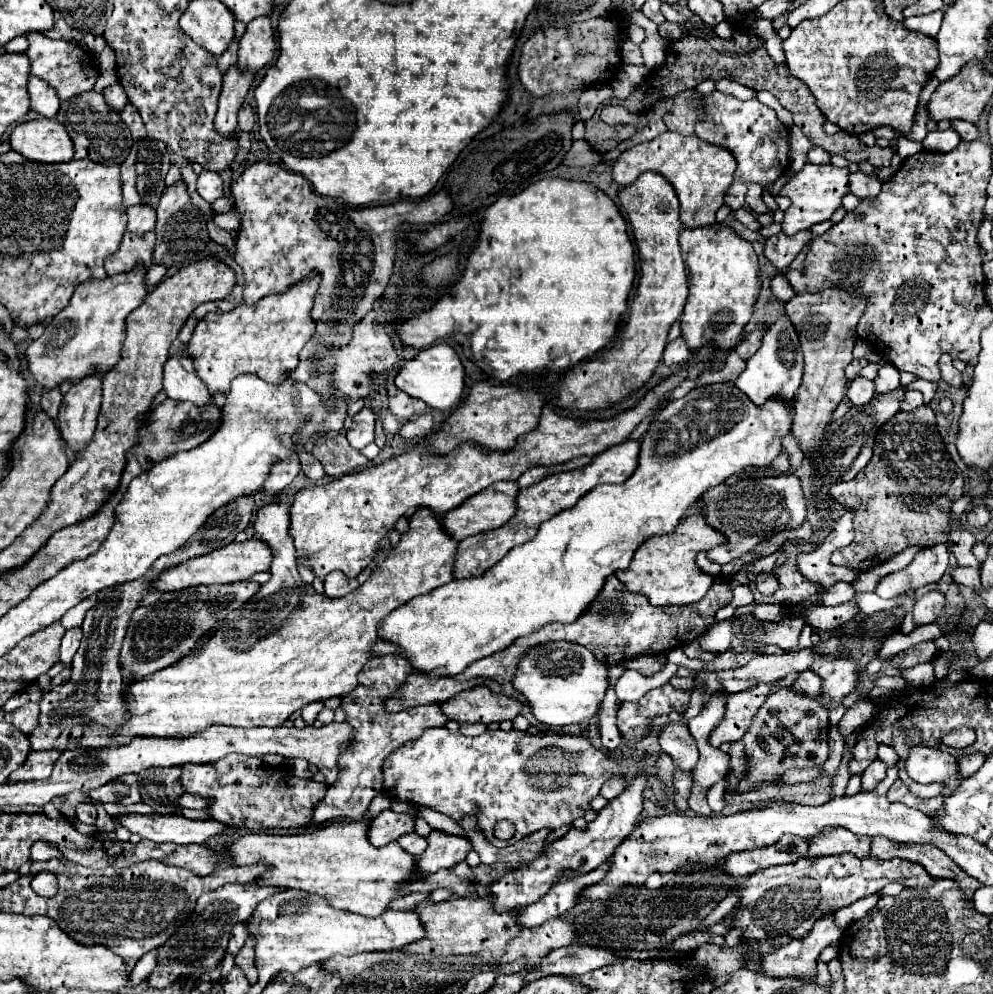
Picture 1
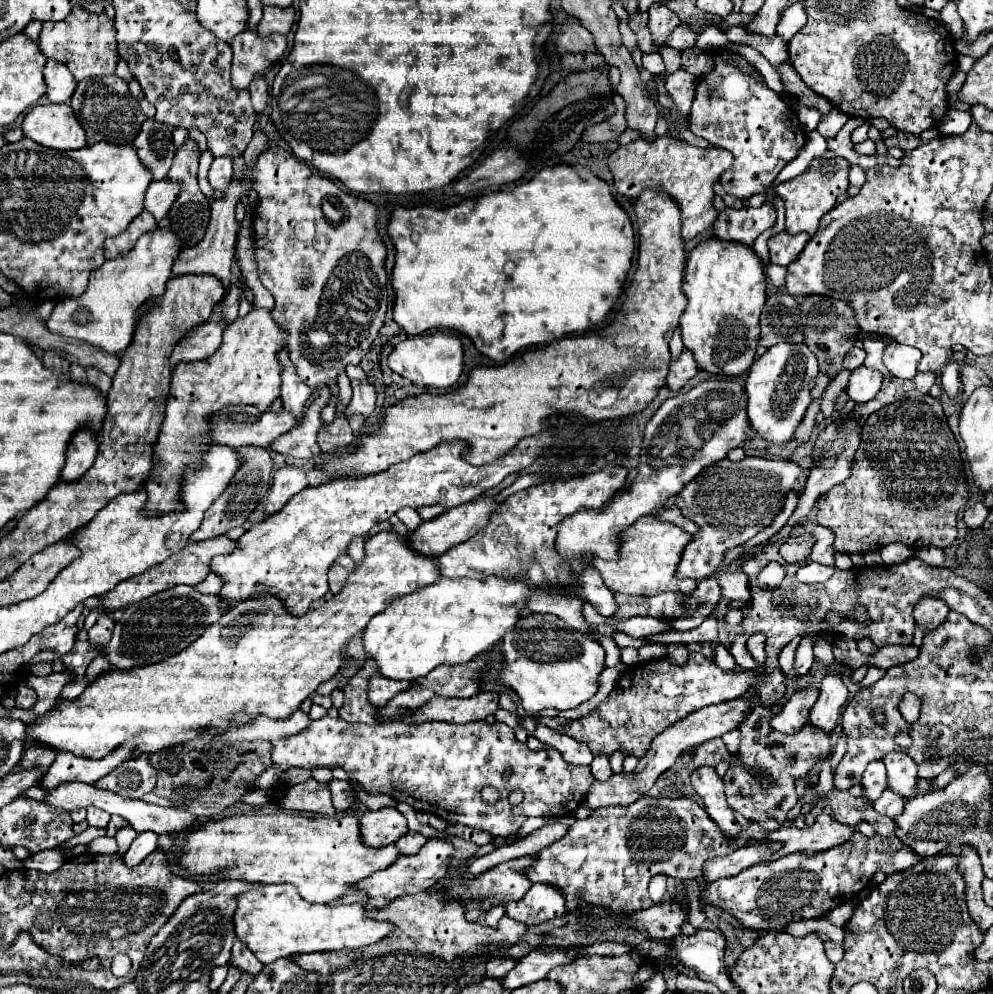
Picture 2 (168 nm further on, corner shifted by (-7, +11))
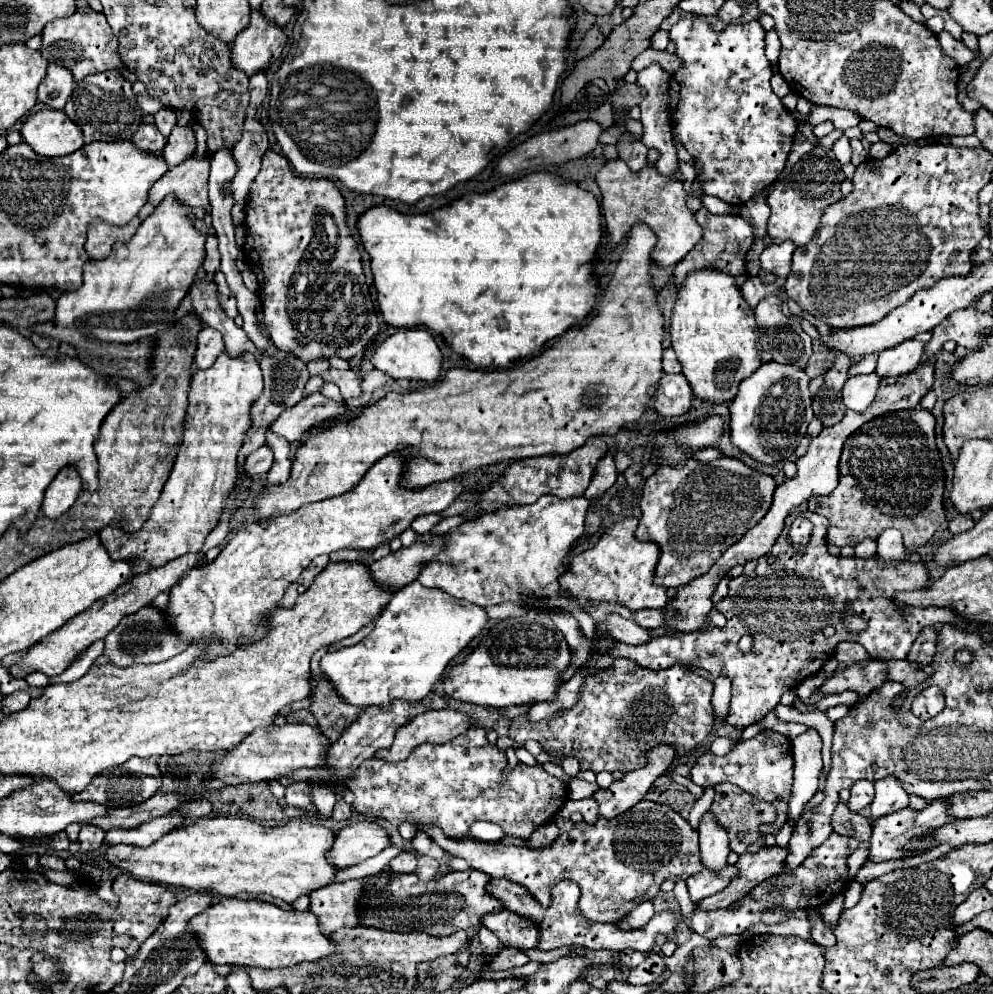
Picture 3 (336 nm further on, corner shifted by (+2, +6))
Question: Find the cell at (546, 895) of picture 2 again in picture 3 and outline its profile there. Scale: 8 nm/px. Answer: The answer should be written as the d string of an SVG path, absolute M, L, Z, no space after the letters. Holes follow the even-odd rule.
M506 910L496 914L488 914L480 920L490 932L494 932L504 948L534 948L538 944L538 930L530 920L522 920L522 916L514 916Z

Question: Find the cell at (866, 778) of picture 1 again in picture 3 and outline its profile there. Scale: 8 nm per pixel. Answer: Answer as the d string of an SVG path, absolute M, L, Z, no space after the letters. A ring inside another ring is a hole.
M858 780L852 790L850 790L850 800L848 800L848 808L852 812L860 812L866 806L870 806L872 798L874 798L874 784L868 780Z

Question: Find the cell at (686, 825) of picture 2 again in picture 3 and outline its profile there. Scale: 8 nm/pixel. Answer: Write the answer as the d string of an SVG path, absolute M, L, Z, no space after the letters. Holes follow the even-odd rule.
M640 800L634 808L624 812L622 816L614 820L598 818L596 824L586 824L584 820L574 824L572 832L562 834L552 846L548 848L518 848L518 846L504 846L498 842L480 842L474 838L448 838L442 828L432 824L416 824L418 832L424 832L430 840L434 840L446 854L458 856L466 860L474 870L480 870L492 878L506 876L508 880L514 880L516 884L522 884L544 908L550 906L550 890L562 882L562 880L574 880L580 886L580 902L578 912L594 922L620 922L624 916L628 916L636 906L640 906L646 900L652 900L660 892L660 884L664 880L686 880L688 876L702 870L700 862L700 850L698 850L698 834L692 830L692 826L676 814L670 806Z

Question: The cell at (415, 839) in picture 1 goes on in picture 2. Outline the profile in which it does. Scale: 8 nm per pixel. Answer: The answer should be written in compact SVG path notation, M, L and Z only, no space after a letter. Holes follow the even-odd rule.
M409 831L409 833L405 833L395 845L399 847L399 851L401 851L403 855L415 855L415 853L419 853L419 849L423 847L425 841L427 841L425 835L421 835L421 833L417 833L417 831Z

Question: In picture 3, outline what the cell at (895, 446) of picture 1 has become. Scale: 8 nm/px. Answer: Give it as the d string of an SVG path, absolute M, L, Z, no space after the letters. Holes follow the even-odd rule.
M928 410L892 412L866 422L846 440L840 456L838 486L828 496L810 496L808 500L810 512L830 520L828 544L836 544L840 548L856 546L864 538L878 538L886 528L898 528L904 534L904 546L916 550L934 536L934 532L946 522L942 506L944 474L934 442L934 424L936 420Z

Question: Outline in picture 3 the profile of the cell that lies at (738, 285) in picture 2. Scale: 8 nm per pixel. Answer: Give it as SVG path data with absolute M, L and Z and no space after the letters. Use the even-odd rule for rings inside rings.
M692 272L692 276L686 276L686 284L676 294L670 322L670 340L682 364L682 374L702 402L722 404L734 400L740 382L762 364L754 312L742 300L740 290L734 288L734 280L722 272Z

